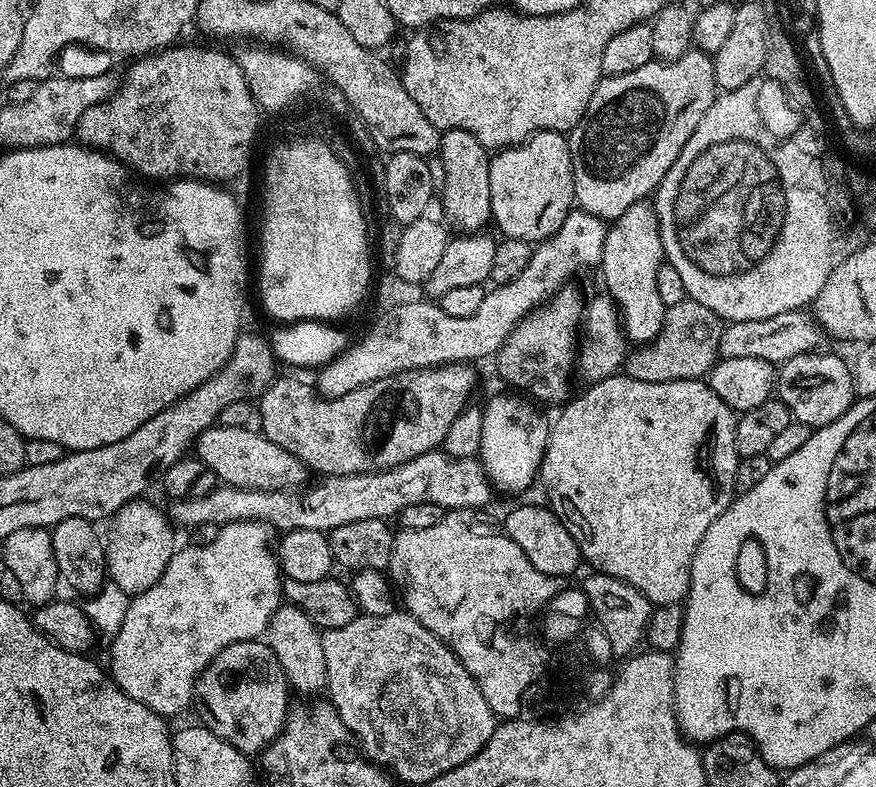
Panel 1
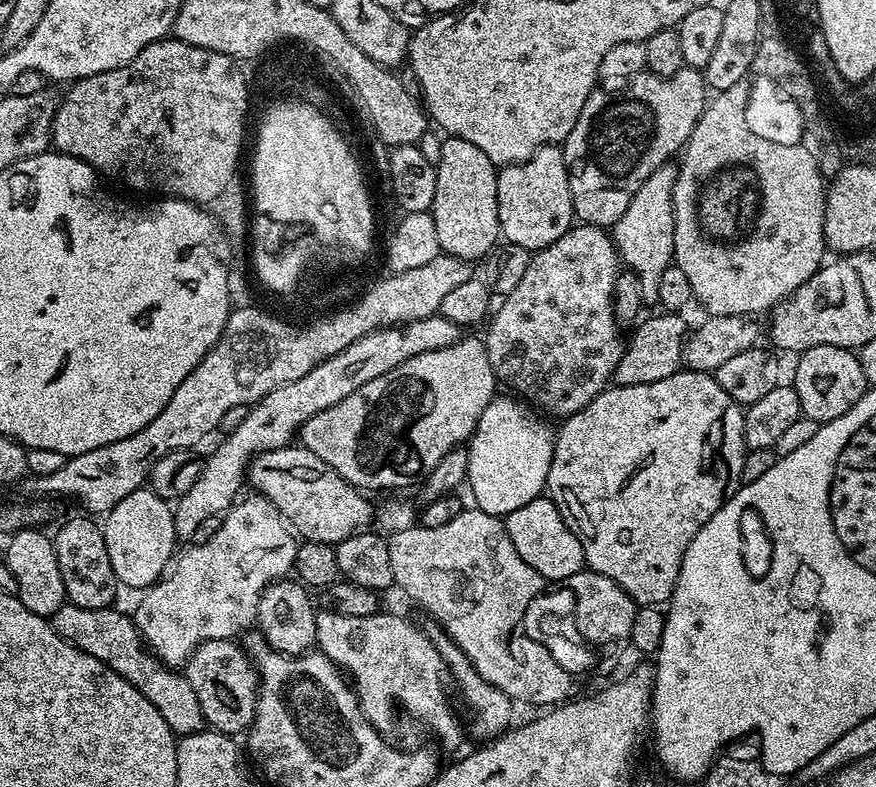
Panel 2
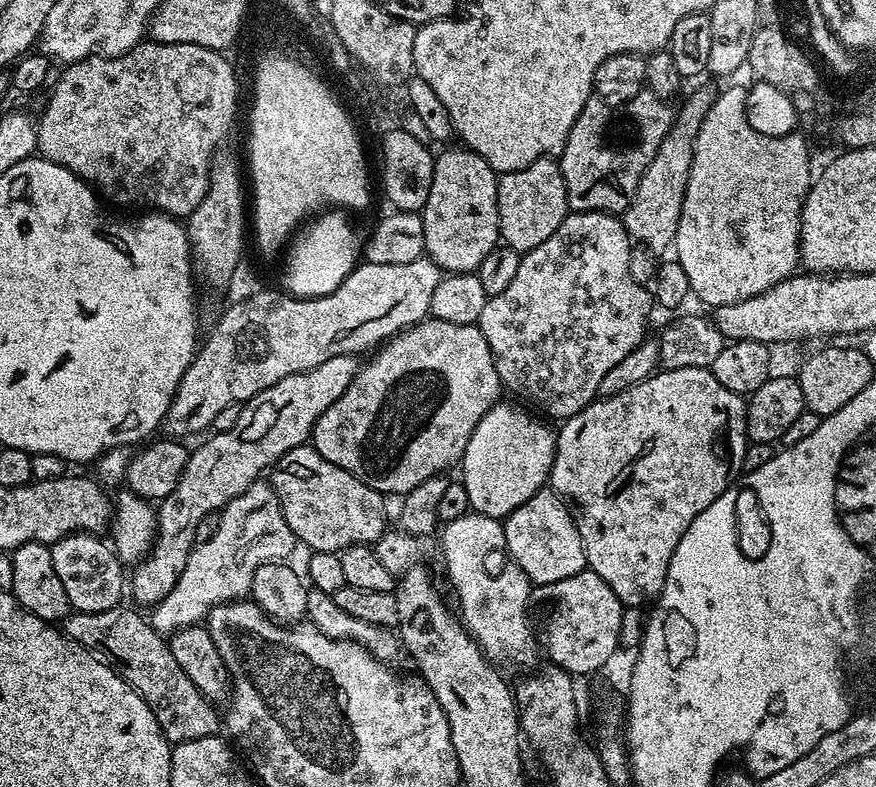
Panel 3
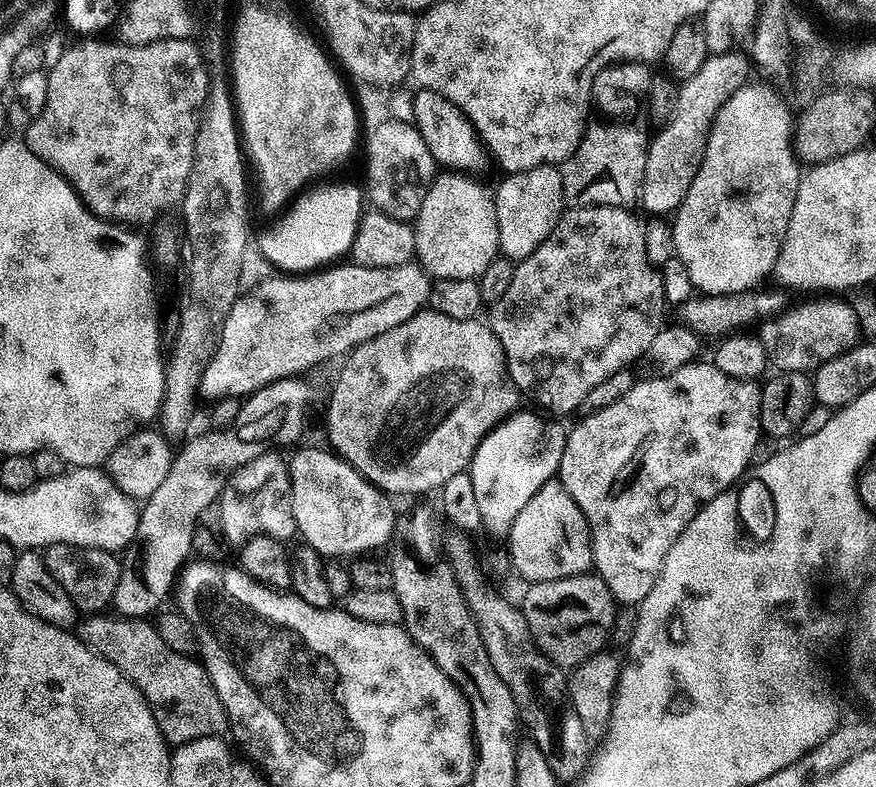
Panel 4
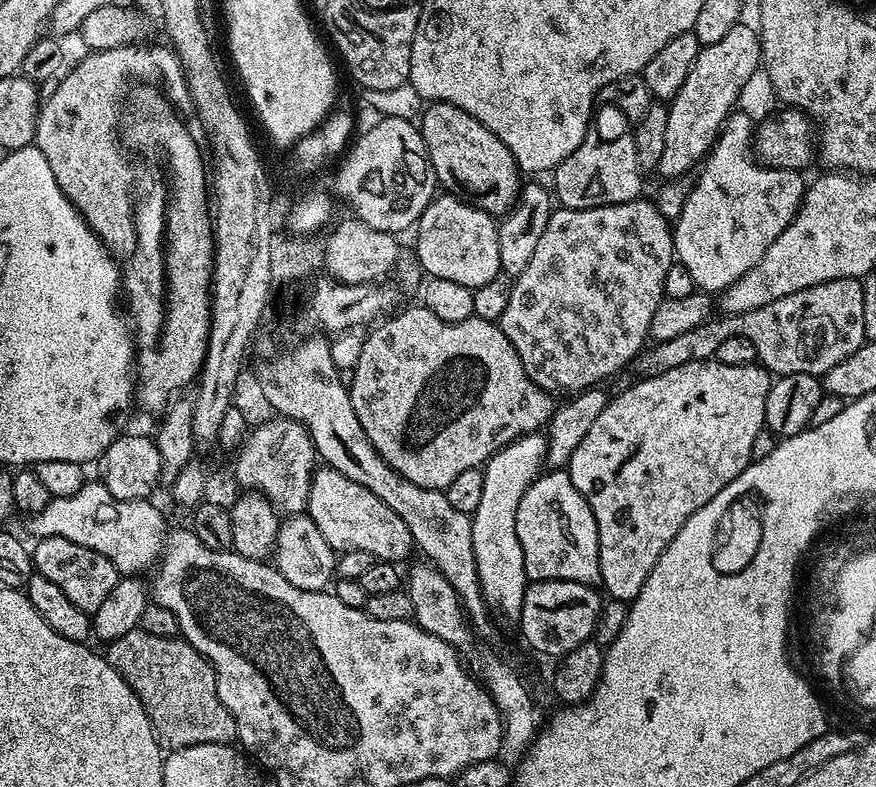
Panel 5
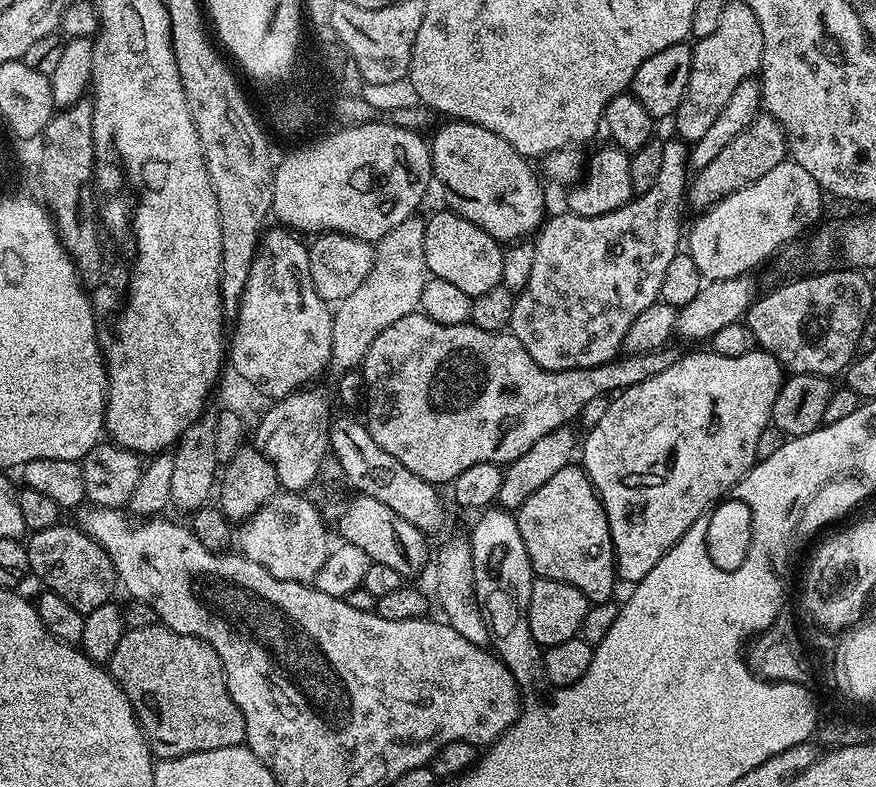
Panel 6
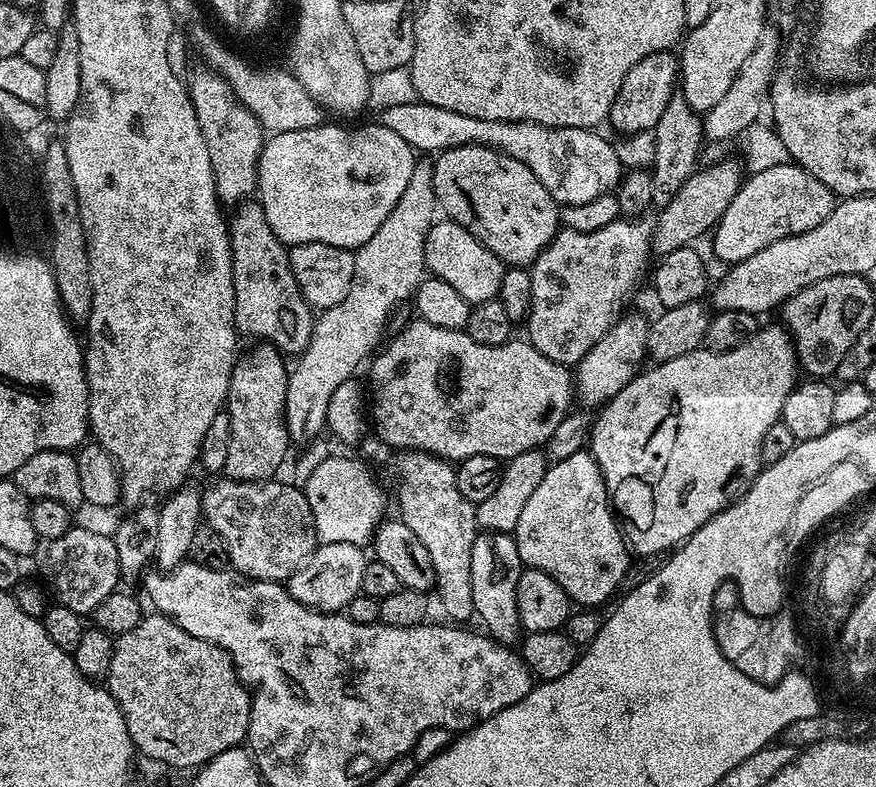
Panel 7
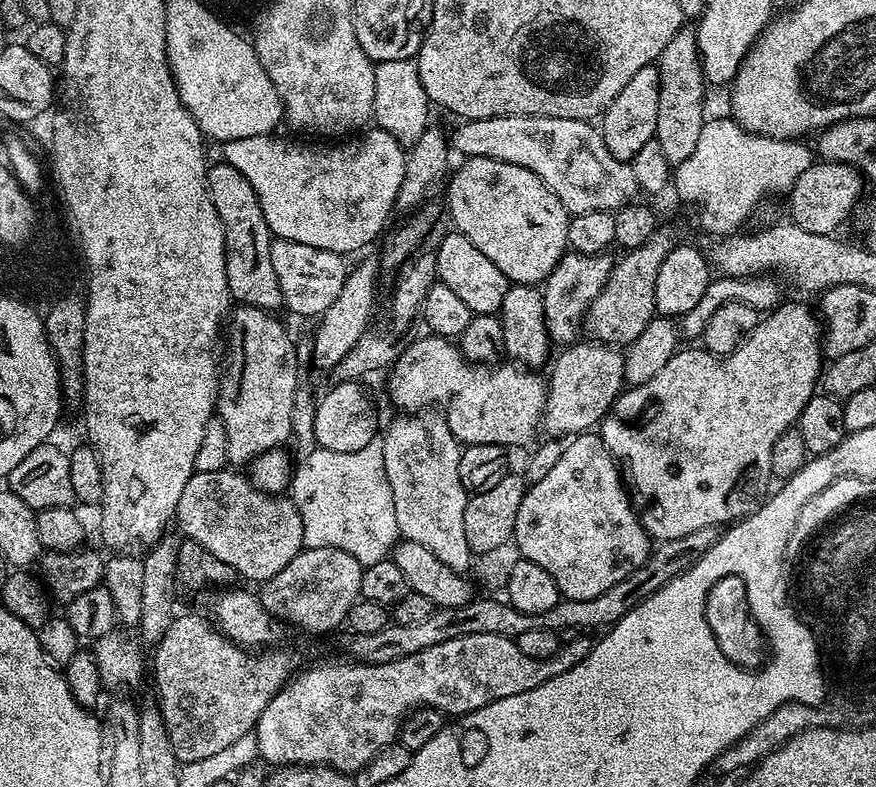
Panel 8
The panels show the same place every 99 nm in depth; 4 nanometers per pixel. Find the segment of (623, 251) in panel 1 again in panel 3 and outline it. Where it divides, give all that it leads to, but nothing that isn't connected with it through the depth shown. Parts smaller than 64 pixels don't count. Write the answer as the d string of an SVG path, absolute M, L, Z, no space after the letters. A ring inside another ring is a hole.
M704 88L689 94L688 101L675 113L663 142L658 146L658 154L654 154L650 166L646 166L630 206L622 213L624 228L633 241L645 240L656 252L662 251L667 244L669 247L675 241L698 130L713 101L713 93L708 93Z

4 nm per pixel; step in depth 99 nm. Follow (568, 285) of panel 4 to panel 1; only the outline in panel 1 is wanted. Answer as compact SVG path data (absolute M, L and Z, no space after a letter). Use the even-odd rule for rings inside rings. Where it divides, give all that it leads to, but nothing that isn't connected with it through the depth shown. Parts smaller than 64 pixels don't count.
M561 291L548 303L541 304L535 312L531 312L514 328L494 357L496 372L509 384L507 387L527 394L541 405L560 406L569 399L568 383L578 364L578 333L582 320L578 308L576 312L576 296L568 291Z

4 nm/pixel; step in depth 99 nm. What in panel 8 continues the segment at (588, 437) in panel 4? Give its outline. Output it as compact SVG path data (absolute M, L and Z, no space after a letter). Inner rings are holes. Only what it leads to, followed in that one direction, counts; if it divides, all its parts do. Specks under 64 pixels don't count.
M781 302L757 322L752 333L730 355L715 356L713 352L700 346L688 346L688 349L685 347L683 350L677 350L670 358L670 362L666 362L666 366L662 366L662 370L658 370L654 378L650 378L650 382L642 382L629 387L617 396L611 410L604 415L604 419L598 425L598 435L607 446L608 453L616 461L625 485L629 489L636 488L637 494L644 499L644 512L642 508L639 513L640 524L653 541L682 538L686 534L694 534L694 530L731 525L747 516L769 495L768 483L773 483L774 480L770 470L770 450L774 442L782 438L786 429L793 427L799 421L806 402L810 402L810 398L817 391L822 380L822 363L820 364L820 360L822 361L822 324L817 313L813 309L812 312L804 304Z

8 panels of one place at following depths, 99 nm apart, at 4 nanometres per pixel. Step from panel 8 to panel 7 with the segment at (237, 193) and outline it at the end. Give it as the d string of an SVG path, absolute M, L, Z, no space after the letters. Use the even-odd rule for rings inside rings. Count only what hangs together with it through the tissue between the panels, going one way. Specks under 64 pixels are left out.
M249 198L235 209L230 216L230 235L232 237L232 285L236 299L236 331L241 337L253 336L253 341L263 342L277 348L281 354L299 354L308 349L312 337L314 309L304 300L298 282L288 261L289 249L270 230L262 206Z

